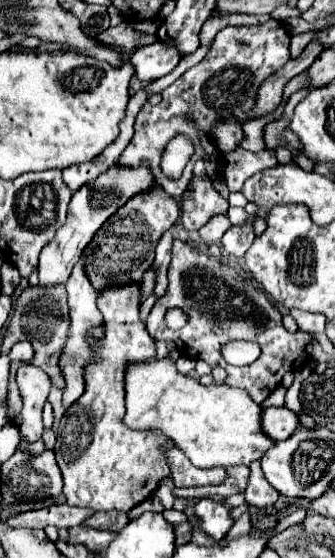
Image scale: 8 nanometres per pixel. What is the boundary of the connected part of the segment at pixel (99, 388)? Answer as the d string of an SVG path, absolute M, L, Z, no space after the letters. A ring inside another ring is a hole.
M106 288L106 292L98 294L98 308L104 316L104 340L98 344L98 352L102 360L86 368L86 390L84 394L66 410L60 420L54 454L64 478L64 496L66 504L82 506L90 510L122 510L128 512L136 504L144 502L154 494L158 484L170 476L170 468L160 452L162 444L170 444L164 436L154 436L154 432L130 430L122 424L124 418L124 370L126 362L144 362L148 358L156 358L156 346L152 336L146 330L146 324L140 322L140 288Z

